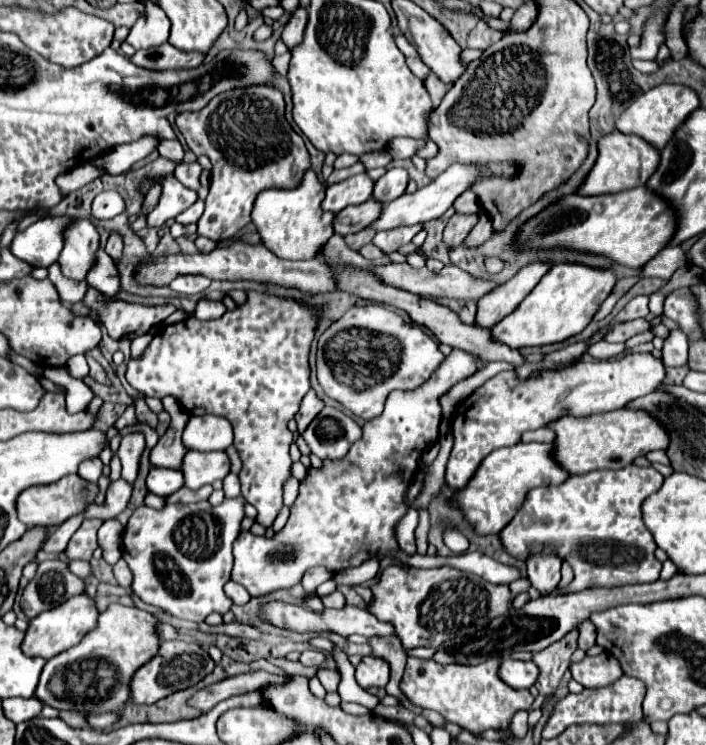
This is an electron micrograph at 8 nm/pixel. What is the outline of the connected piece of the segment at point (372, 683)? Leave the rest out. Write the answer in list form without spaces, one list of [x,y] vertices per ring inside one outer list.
[[[362,657],[356,665],[356,681],[362,689],[368,687],[386,687],[388,683],[388,663],[378,657]]]

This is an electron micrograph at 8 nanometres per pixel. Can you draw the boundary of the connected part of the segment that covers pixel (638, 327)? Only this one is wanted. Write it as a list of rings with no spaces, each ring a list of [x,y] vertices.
[[[632,319],[632,321],[624,321],[624,323],[616,323],[612,325],[606,333],[604,333],[604,339],[608,343],[624,343],[626,339],[642,333],[650,329],[650,323],[646,319]]]

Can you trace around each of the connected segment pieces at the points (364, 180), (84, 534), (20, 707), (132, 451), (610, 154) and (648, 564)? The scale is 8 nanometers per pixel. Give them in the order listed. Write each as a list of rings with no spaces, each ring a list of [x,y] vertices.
[[[366,173],[328,185],[326,199],[322,201],[322,209],[338,213],[348,205],[360,205],[372,197],[372,187],[374,187],[374,181]]]
[[[84,519],[84,523],[72,535],[72,539],[70,539],[68,547],[66,547],[68,559],[86,559],[86,561],[90,561],[94,549],[98,547],[98,543],[96,543],[96,531],[100,529],[100,525],[102,525],[102,521]]]
[[[8,697],[2,701],[4,715],[14,723],[22,723],[26,719],[34,719],[40,715],[44,703],[38,697]]]
[[[124,435],[120,441],[120,449],[118,449],[118,457],[122,461],[122,479],[126,479],[128,483],[134,483],[136,475],[138,475],[138,459],[140,453],[138,451],[138,439],[132,435]]]
[[[614,131],[602,141],[598,141],[598,159],[582,185],[578,187],[578,193],[582,195],[604,195],[604,193],[618,193],[624,189],[632,189],[638,185],[644,185],[646,179],[654,173],[658,165],[660,153],[652,145],[648,145],[644,139],[636,135],[622,135],[620,131]]]
[[[628,465],[624,469],[618,469],[618,471],[590,471],[586,475],[574,475],[570,479],[566,479],[564,483],[560,485],[554,485],[554,487],[542,487],[542,489],[532,489],[528,495],[526,495],[526,501],[522,503],[522,507],[518,509],[518,513],[514,515],[514,519],[510,521],[510,525],[506,525],[506,529],[500,531],[500,541],[502,541],[502,547],[504,551],[514,557],[516,561],[526,561],[532,553],[558,553],[558,557],[562,557],[564,561],[570,563],[570,567],[574,569],[574,577],[578,581],[578,591],[582,589],[588,589],[588,587],[618,587],[618,585],[628,585],[628,583],[650,583],[650,581],[656,581],[658,575],[660,575],[660,569],[662,569],[662,563],[656,559],[654,551],[656,551],[656,541],[652,539],[652,533],[646,529],[644,521],[642,521],[642,511],[640,511],[640,505],[642,501],[656,493],[662,485],[664,477],[654,469],[654,467],[636,467],[636,465]]]

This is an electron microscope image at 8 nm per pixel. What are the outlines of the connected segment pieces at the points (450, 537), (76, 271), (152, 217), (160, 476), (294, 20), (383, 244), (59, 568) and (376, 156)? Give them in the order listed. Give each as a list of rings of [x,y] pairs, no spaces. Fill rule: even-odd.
[[[446,529],[446,531],[444,531],[444,543],[446,543],[448,549],[454,551],[454,553],[464,553],[464,551],[468,549],[468,539],[466,539],[462,533],[454,531],[454,529]]]
[[[78,219],[66,231],[64,251],[60,253],[62,273],[76,281],[86,281],[86,271],[94,265],[96,251],[100,247],[100,235],[92,221]]]
[[[174,175],[162,177],[162,197],[160,203],[152,213],[148,213],[146,221],[150,227],[162,227],[166,219],[176,217],[178,213],[186,211],[190,205],[198,201],[198,193],[186,189]]]
[[[152,467],[148,477],[146,477],[146,487],[150,493],[158,497],[168,497],[174,491],[178,491],[184,483],[184,477],[176,469],[162,469],[162,467]]]
[[[298,7],[290,13],[290,19],[282,31],[282,39],[284,43],[288,45],[288,49],[292,49],[294,45],[298,45],[302,41],[302,33],[304,33],[304,27],[306,27],[306,21],[308,21],[308,13],[306,9]]]
[[[410,225],[410,227],[398,227],[398,229],[390,229],[390,231],[378,231],[374,237],[374,245],[378,245],[384,253],[394,253],[398,251],[402,245],[410,243],[412,237],[422,229],[422,225]]]
[[[48,559],[38,565],[34,579],[24,587],[20,609],[28,619],[34,619],[42,611],[54,609],[70,597],[86,593],[84,589],[84,579],[74,575],[66,561]]]
[[[382,149],[382,151],[374,151],[374,153],[363,155],[362,161],[364,161],[366,169],[374,169],[379,167],[386,167],[386,165],[392,161],[392,157],[390,157],[390,153],[388,153],[386,149]]]

